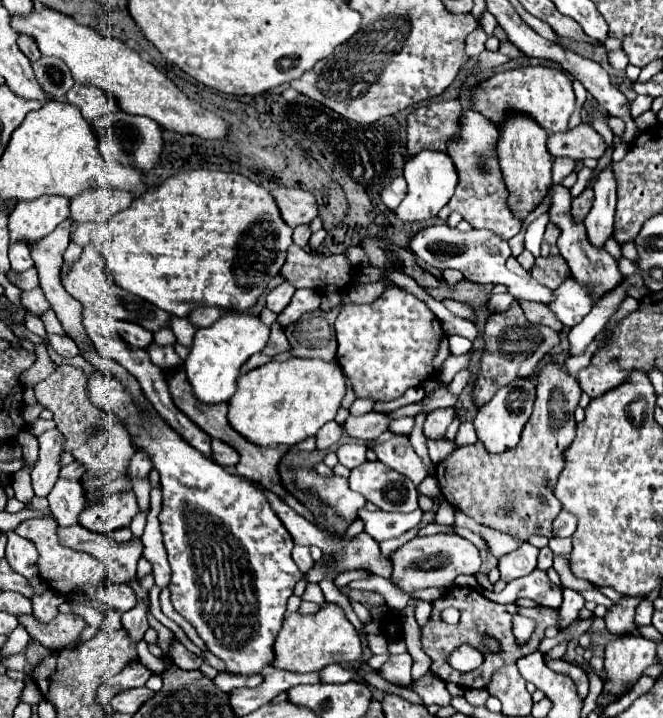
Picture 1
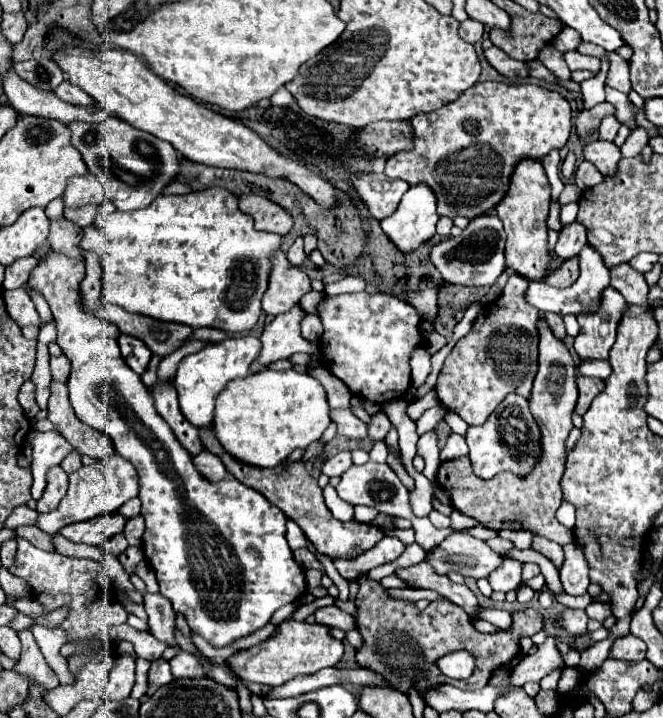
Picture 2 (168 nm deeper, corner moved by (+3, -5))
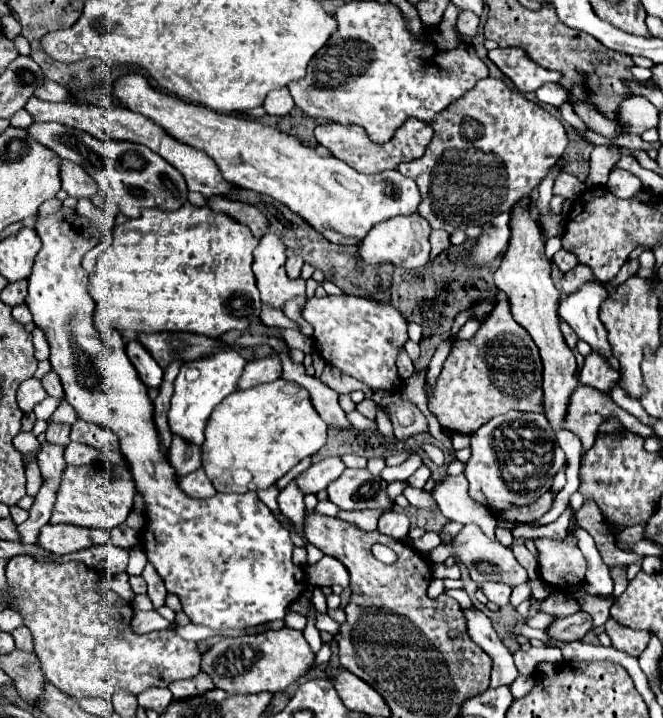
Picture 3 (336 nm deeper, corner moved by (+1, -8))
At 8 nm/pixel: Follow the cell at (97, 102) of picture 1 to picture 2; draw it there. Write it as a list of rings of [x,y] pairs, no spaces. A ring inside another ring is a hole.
[[[62,82],[54,94],[58,94],[64,102],[70,102],[74,106],[94,106],[94,100],[90,94],[86,94],[82,88],[78,86],[72,86],[70,82]]]

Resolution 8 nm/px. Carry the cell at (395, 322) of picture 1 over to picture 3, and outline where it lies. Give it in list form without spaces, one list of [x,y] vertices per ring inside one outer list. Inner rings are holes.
[[[352,295],[308,299],[304,319],[314,327],[314,347],[322,359],[342,373],[366,383],[372,389],[398,389],[400,377],[396,371],[398,351],[408,341],[406,319],[392,305],[376,303]]]

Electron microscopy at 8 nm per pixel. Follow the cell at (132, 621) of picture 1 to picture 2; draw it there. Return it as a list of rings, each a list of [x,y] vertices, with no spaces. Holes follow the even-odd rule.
[[[120,654],[114,662],[114,668],[110,672],[110,680],[106,684],[106,698],[108,700],[122,700],[130,694],[134,686],[134,656],[132,654]]]

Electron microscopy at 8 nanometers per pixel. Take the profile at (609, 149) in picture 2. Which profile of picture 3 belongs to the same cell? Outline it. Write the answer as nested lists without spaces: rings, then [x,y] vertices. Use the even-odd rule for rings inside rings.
[[[614,169],[608,179],[608,191],[612,191],[620,199],[630,199],[632,195],[638,195],[642,191],[642,183],[636,175],[624,171],[624,169]]]

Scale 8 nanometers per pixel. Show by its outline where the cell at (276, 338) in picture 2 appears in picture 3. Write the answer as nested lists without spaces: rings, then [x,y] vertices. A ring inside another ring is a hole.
[[[272,351],[268,359],[256,359],[244,367],[238,389],[250,389],[260,383],[270,383],[278,377],[282,377],[282,365],[280,365],[278,353]]]

